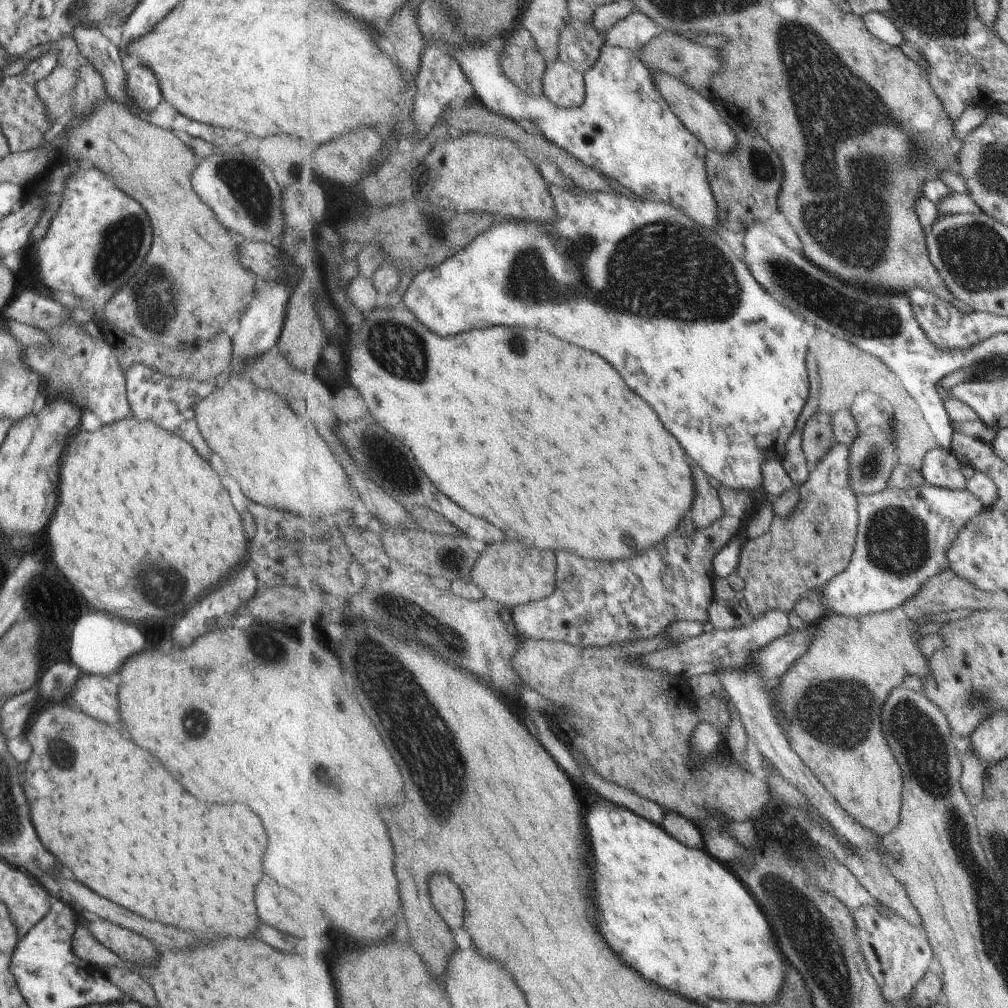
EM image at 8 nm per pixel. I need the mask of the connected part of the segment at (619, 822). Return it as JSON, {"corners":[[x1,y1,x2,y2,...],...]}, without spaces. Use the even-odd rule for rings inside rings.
{"corners":[[605,801,602,806,594,806,593,812,589,812,589,816,587,816,587,830,589,830,589,836,593,832,595,898,597,898,599,910,601,910,599,928,601,928,605,940,611,944,611,948,615,948,615,952,619,952,619,956,623,956,623,960,627,960,627,964,631,964,637,972,643,972,645,978,657,982,659,986,679,992,701,1004,707,1004,709,1000,725,1000,725,1002,729,1000,729,1002,737,1002,737,1004,773,1005,782,998,786,984,788,958,783,958,785,954,777,944,777,938,773,934,773,928,769,924,770,920,767,915,765,912,761,912,755,898,743,886,743,880,739,879,739,884,737,884,739,876,731,868,725,866,721,861,715,860,708,852,703,852,702,848,691,848,690,845,685,846,682,841,677,842,661,825,636,815,634,812,629,812,629,809,617,803]]}

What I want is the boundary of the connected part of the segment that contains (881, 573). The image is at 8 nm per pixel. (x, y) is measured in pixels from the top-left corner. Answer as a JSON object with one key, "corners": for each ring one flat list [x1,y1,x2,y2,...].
{"corners":[[929,482,912,489,889,487,874,495,859,495,860,521,855,554,841,574,828,582,825,588,819,588,819,595,824,596,829,615,874,616,894,611,907,600,915,598,931,578,941,575,950,567,951,547,958,539,959,533,966,528,969,519,981,510,982,502,973,493,936,487]]}

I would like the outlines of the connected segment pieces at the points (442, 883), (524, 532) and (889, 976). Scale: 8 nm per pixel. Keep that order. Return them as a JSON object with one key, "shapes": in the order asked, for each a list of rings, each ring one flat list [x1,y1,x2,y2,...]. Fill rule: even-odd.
{"shapes":[[[436,874,428,885,436,911,451,927,461,928,465,914,465,898,461,888,443,874]],[[400,302,399,304,392,307,379,307,375,309,372,313,364,315,364,321,361,326,361,331,355,334,355,338,353,338,353,343,355,349,353,349,351,354,346,354,344,358,341,360,340,364,336,367,343,370,343,374,347,376,349,374,349,379,357,388,359,388,359,392,361,392,360,396,363,402,365,402,366,406,369,408,371,414,377,419,379,424,382,424,388,431,391,431,391,434,395,434,399,440,403,440,403,444,405,446,409,446,411,448,411,452,415,455,419,466,423,469,423,472,427,474,427,476,431,476,431,480,437,484,437,488,441,490,441,492,445,492,452,501,455,500,461,508,465,508,465,510,469,510,469,512,473,512,473,514,477,514,477,516,481,516,481,518,485,518,485,520,489,520,491,524,495,524,497,528,501,528,507,536,511,536,511,538,515,538,515,540,519,540,519,542,523,542,523,544,527,544,529,548,545,548,545,550,567,550,567,552,573,552,573,554,578,557,583,557,584,559,591,559,596,561,620,561,621,559,633,559,648,551,652,546,658,545,659,543,663,543,673,532,677,533,677,528,679,528,679,524,681,524,681,520,687,516,687,514,691,515,692,506,694,505,694,500,696,499,696,486,694,485,694,470,689,466,689,460,687,460,687,454,685,454,685,450,683,450,683,446,679,444,679,440,663,426,663,422,659,420,659,416,657,416,657,412,639,396,639,394,635,394,629,386,627,386,627,382,621,378,621,374,605,360,605,358,601,358,599,354,595,354,595,352,589,352,589,350,583,350,583,348,579,348,579,346,575,346,575,344,569,344,569,342,563,342,561,338,557,338,557,336,553,336,553,334,549,334,549,332,543,332,543,330,531,330,531,328,489,328,489,330,475,330,475,338,469,338,469,336,465,336,465,340,467,340,467,346,465,346,465,350,459,350,459,348,451,348,445,340,441,340,441,338,437,338,435,334,431,334,427,328,423,328,423,324,415,318,415,314,412,313,405,305]],[[882,903,879,904,890,918,883,916,877,908,868,905,854,910,853,916,858,926,859,944,863,948,862,952,866,956,871,974,879,983,886,1002,897,1005,908,1000,919,981,925,976,934,950,924,929,907,922]]]}

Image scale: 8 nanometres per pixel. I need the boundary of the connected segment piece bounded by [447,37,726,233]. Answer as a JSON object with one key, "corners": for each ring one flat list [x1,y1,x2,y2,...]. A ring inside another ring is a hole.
{"corners":[[494,37,488,44,479,46,479,48,452,47,447,49,455,60,462,64,467,76,474,84,478,101,492,111,516,122,522,119,530,120,551,142,558,144,587,166,598,170,606,177,613,178,625,188,629,188,636,196,674,205,697,224,710,228,716,233,725,232,726,229,723,228,720,219,720,206,712,191,707,166,705,166,707,145,683,124,678,113,670,107,668,100,653,82,650,70,638,57,636,51,606,44,599,60,584,72,586,77,585,102,580,107,563,108,555,106,554,102,551,102,545,95,533,96,521,92,513,82,507,80,499,64,499,54,506,44,505,38]]}

